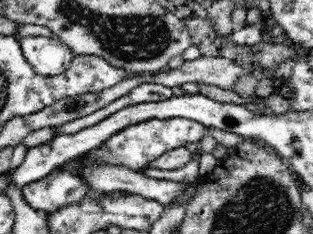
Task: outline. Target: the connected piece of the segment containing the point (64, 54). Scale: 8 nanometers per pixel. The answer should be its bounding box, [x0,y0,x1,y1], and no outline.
[19,36,75,76]

